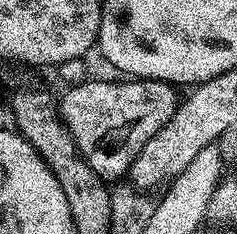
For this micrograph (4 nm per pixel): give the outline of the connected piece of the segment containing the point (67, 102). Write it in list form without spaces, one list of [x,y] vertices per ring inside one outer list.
[[[119,79],[123,81],[83,81],[61,97],[60,112],[83,158],[104,179],[128,172],[141,147],[173,119],[181,93],[167,81]]]

